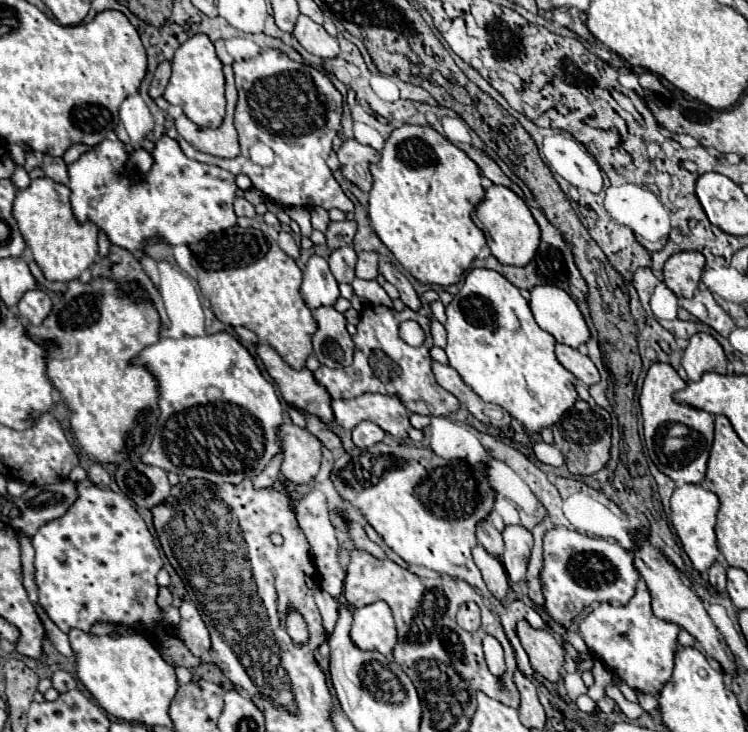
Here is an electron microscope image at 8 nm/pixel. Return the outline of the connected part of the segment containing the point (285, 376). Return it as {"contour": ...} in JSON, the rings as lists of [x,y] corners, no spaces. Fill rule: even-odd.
{"contour":[[[255,343],[257,355],[261,357],[267,373],[277,383],[281,397],[299,409],[307,409],[309,413],[317,415],[323,423],[333,421],[331,409],[331,395],[325,387],[321,387],[309,369],[295,371],[291,369],[267,343]]]}

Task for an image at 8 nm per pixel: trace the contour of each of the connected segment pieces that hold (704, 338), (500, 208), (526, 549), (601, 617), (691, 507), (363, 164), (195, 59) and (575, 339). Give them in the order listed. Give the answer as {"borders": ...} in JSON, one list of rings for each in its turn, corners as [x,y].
{"borders":[[[[697,333],[689,339],[687,349],[683,351],[681,359],[683,369],[689,375],[689,381],[699,381],[703,373],[727,373],[727,357],[721,345],[707,333]]],[[[491,185],[485,191],[479,205],[475,207],[475,213],[477,213],[479,221],[483,223],[487,235],[491,237],[487,247],[491,249],[491,255],[499,263],[523,267],[531,261],[531,257],[535,255],[535,251],[539,247],[541,231],[539,231],[539,225],[529,211],[529,207],[525,205],[525,201],[521,197],[517,197],[511,189],[507,189],[503,185]]],[[[509,525],[503,531],[503,541],[505,541],[505,553],[501,557],[507,575],[513,583],[525,583],[525,573],[527,573],[527,563],[533,547],[533,535],[519,525]]],[[[643,583],[637,585],[637,591],[627,605],[595,605],[593,611],[585,619],[581,619],[579,635],[589,647],[593,659],[599,659],[603,665],[607,665],[607,669],[617,673],[635,693],[647,693],[657,697],[663,685],[671,679],[673,657],[679,649],[679,627],[653,615],[651,595]]],[[[681,485],[671,495],[671,523],[675,527],[683,551],[689,555],[693,563],[693,569],[699,573],[705,573],[719,555],[719,547],[715,539],[717,511],[719,511],[717,495],[701,485]]],[[[345,139],[337,149],[337,159],[341,163],[341,173],[347,181],[355,183],[363,193],[369,193],[373,179],[369,171],[369,163],[379,161],[379,151],[369,145],[361,145],[355,139]]],[[[195,35],[189,37],[171,59],[173,73],[169,77],[167,89],[163,97],[171,105],[179,105],[183,113],[201,127],[219,127],[225,117],[225,79],[223,79],[223,63],[215,55],[215,47],[209,37]]],[[[555,285],[533,287],[529,307],[537,325],[549,335],[553,335],[557,343],[569,347],[579,347],[581,343],[587,343],[587,323],[577,303],[563,289]]]]}

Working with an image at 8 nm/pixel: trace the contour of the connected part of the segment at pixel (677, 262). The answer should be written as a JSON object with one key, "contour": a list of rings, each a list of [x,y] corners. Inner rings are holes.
{"contour":[[[697,251],[675,253],[663,265],[663,283],[677,297],[693,297],[701,281],[703,265],[705,257]]]}

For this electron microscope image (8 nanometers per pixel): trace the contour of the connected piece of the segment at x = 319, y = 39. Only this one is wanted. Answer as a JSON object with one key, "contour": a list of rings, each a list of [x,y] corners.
{"contour":[[[299,15],[297,25],[293,29],[295,39],[313,55],[323,57],[323,59],[333,59],[339,55],[339,45],[337,39],[333,39],[323,25],[311,21],[307,15]]]}

